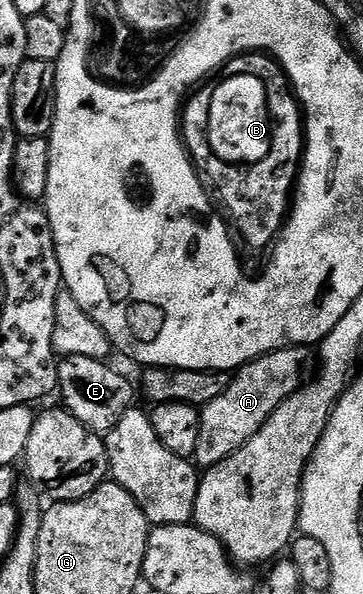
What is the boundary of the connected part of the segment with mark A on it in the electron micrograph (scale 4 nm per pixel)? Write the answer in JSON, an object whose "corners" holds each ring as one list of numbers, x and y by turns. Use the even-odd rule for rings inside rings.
{"corners":[[288,346,286,350,274,350,263,358,253,360,248,366,242,366,234,371,233,377,228,381,225,392,217,396,210,404,202,407,199,419,201,420,201,433,198,437,197,452,194,463,199,468,210,468,221,464,229,456,233,456,277,412,277,408,293,392,304,385,303,373,313,366,313,350,310,346]]}

